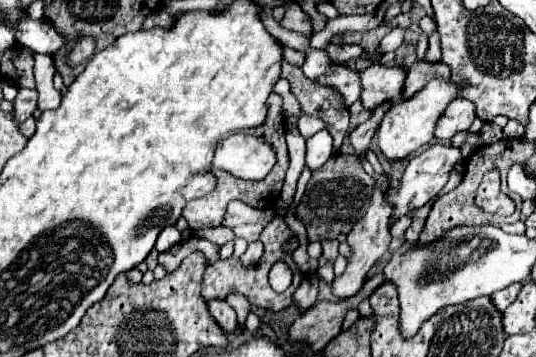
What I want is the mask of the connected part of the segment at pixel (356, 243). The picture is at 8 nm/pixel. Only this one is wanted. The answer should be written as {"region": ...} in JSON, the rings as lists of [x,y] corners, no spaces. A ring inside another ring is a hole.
{"region":[[[377,178],[377,188],[375,188],[375,194],[371,198],[371,206],[367,210],[367,214],[353,226],[353,230],[347,234],[347,244],[351,246],[351,256],[347,258],[347,268],[341,276],[335,276],[331,288],[333,288],[333,296],[337,298],[351,298],[355,296],[363,284],[365,284],[365,278],[367,278],[367,272],[371,270],[371,266],[387,252],[389,248],[389,242],[391,242],[391,234],[389,234],[389,226],[391,226],[391,204],[383,198],[385,194],[385,188],[389,186],[387,180],[383,178]]]}

